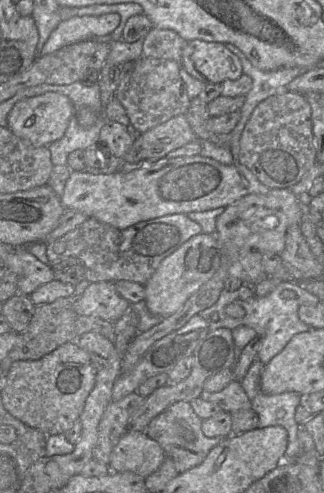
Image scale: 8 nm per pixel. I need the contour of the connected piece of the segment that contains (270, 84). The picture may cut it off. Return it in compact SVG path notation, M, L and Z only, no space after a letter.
M224 43L241 61L243 73L252 79L252 88L245 96L245 102L240 109L240 120L230 134L230 151L240 151L240 138L255 108L269 97L284 94L287 85L305 70L299 68L280 68L275 71L262 71L251 64L245 54L230 43Z

